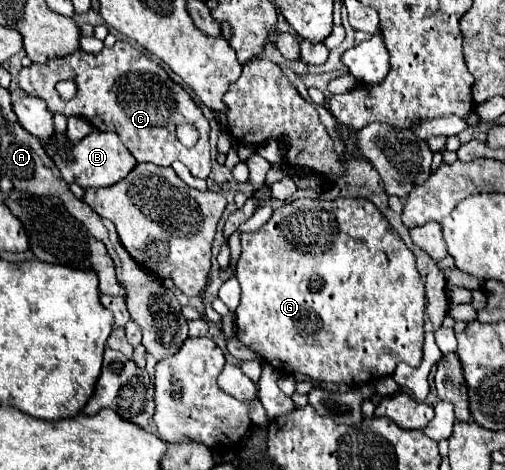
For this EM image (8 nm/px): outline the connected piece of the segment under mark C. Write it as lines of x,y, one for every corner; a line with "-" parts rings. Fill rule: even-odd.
116,41
114,47
102,49
98,55
78,51
66,57
58,57
46,63
32,63
18,73
18,87
28,95
36,95
46,101
52,113
64,113
66,117
78,115
88,119
98,131
114,131
122,143
140,163
156,163
170,167
174,161
182,161
194,177
206,179
212,167
208,145
208,121
192,97
170,79
162,65
142,55
126,41
-
60,79
72,79
78,83
78,95
72,101
60,101
54,85
-
180,123
192,123
198,131
198,143
184,147
176,137

